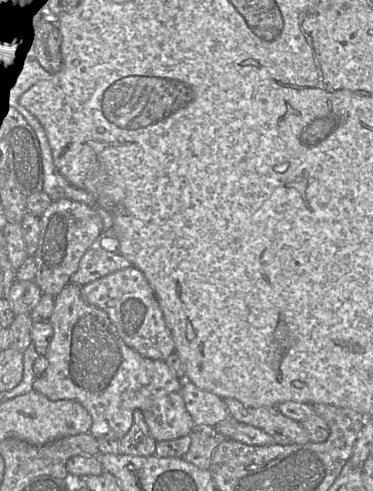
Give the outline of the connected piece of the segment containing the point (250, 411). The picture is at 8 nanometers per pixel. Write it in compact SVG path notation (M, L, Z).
M223 398L230 418L269 434L275 443L281 445L306 444L310 438L297 421L280 413L274 407L247 407L234 398Z

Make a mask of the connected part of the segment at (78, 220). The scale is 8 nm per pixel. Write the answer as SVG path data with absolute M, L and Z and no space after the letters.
M72 199L52 201L40 217L39 244L34 255L36 274L34 282L42 294L56 297L70 283L79 262L102 232L102 220L89 205Z

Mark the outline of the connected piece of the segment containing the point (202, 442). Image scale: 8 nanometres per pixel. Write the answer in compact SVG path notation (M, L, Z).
M196 428L190 435L191 445L184 458L200 469L209 470L214 450L226 437L207 428Z

